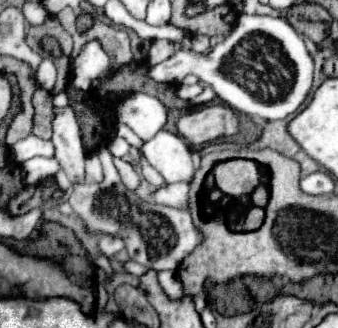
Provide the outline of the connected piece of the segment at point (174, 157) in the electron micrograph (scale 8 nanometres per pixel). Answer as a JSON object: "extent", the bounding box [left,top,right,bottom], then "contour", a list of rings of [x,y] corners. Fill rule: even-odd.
{"extent":[140,131,194,183],"contour":[[[160,131],[152,139],[144,141],[140,147],[148,163],[162,173],[166,183],[172,181],[190,181],[194,173],[194,165],[190,155],[190,149],[185,144],[182,137],[170,133],[170,131]],[[154,145],[156,145],[156,157],[154,157]]]}

